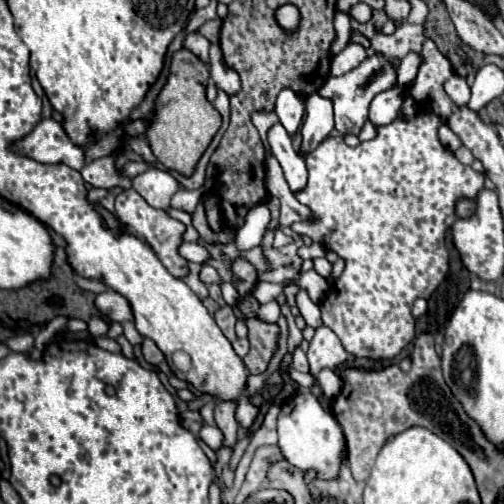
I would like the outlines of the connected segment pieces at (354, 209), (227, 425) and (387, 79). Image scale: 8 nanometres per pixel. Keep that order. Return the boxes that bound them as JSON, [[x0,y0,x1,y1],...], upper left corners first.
[[291,40,485,360],[215,400,237,446],[317,54,397,136]]

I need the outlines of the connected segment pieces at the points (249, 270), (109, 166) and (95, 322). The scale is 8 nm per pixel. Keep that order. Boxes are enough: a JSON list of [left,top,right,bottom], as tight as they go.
[[233,258,257,296],[81,156,119,188],[89,316,109,338]]

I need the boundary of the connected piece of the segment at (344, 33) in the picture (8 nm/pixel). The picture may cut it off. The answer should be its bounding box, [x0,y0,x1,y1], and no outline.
[331,12,351,56]

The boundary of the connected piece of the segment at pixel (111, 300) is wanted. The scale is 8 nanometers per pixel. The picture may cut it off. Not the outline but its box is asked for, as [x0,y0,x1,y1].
[95,290,133,322]

